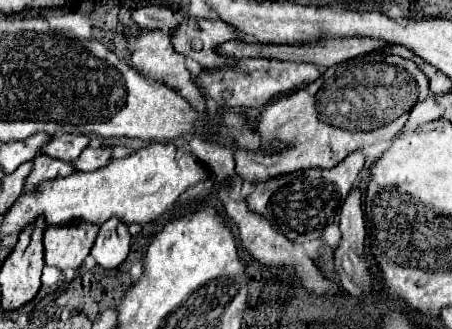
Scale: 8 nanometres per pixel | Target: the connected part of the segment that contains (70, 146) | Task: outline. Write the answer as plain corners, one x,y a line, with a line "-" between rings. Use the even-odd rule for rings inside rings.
55,135
47,145
43,145
43,153
51,159
61,159
61,161
75,161
75,157
81,155
81,151
89,145
87,135

